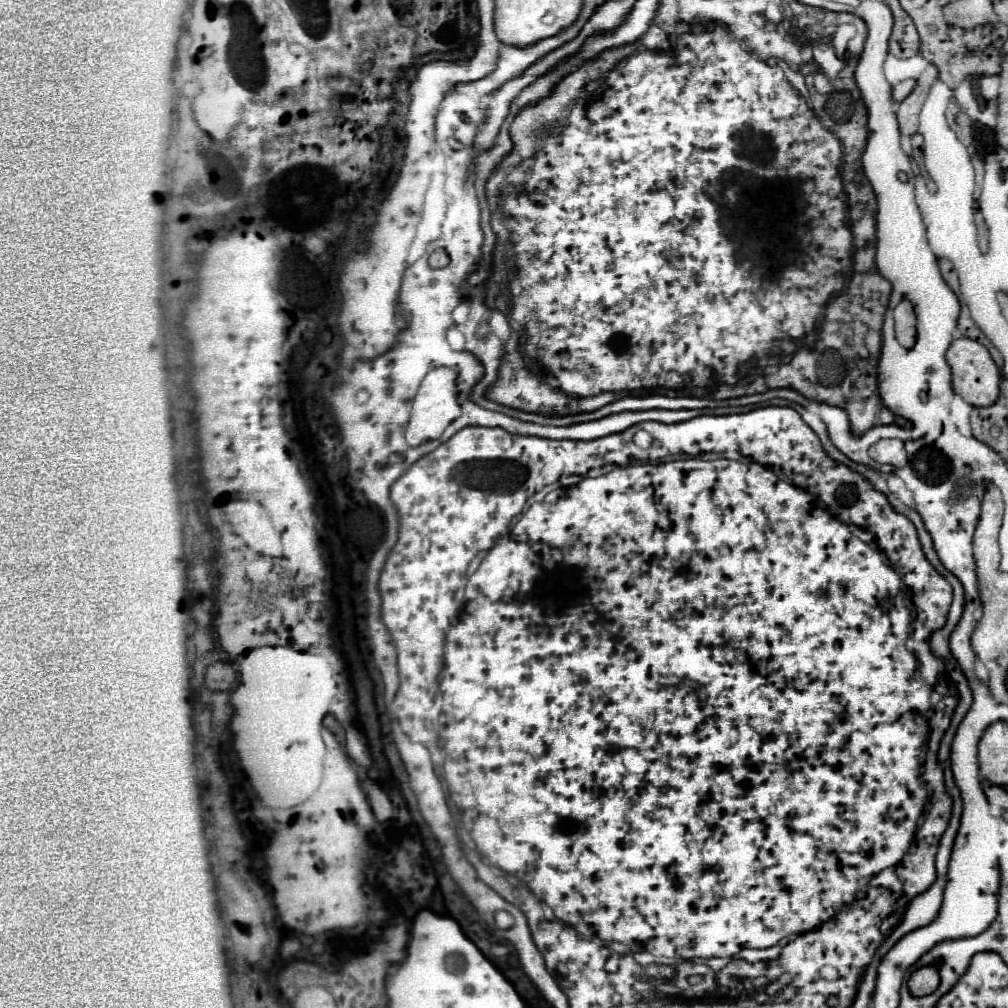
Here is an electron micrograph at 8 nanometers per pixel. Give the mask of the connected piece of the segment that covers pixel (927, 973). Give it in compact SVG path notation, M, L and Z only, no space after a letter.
M921 967L911 973L907 987L909 987L909 993L915 997L929 995L939 987L939 973L935 971L935 967Z

